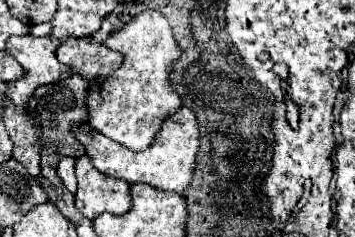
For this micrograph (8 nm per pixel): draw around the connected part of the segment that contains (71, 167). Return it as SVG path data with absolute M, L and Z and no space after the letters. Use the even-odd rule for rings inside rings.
M63 157L61 161L59 161L59 167L57 167L57 173L59 173L59 177L63 179L63 183L65 183L65 187L71 191L71 193L75 193L75 189L77 189L77 181L75 181L75 157Z

